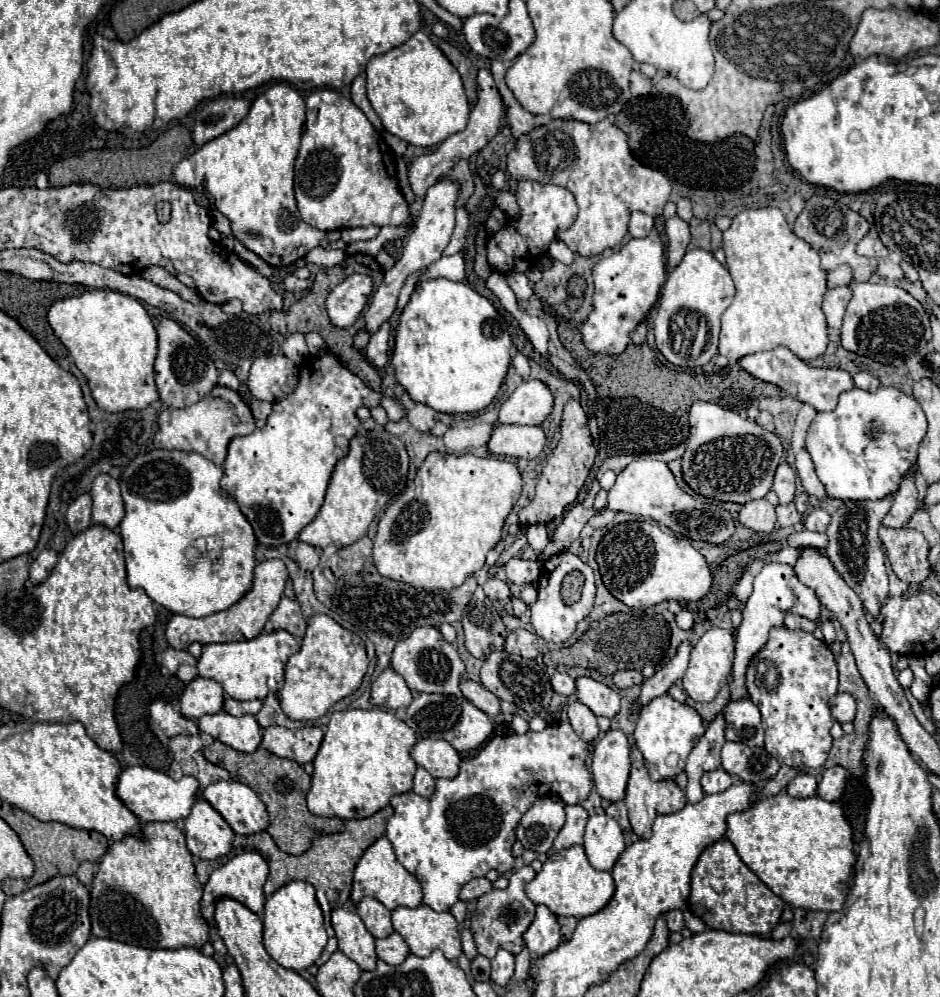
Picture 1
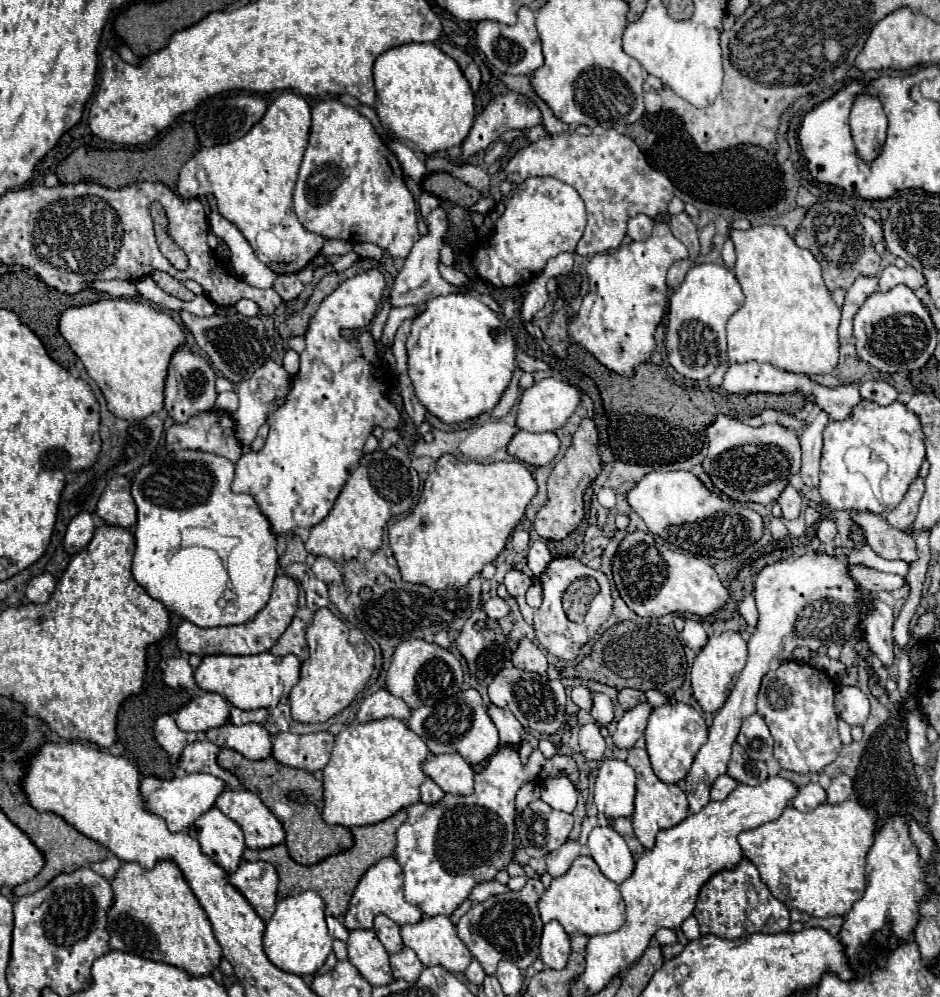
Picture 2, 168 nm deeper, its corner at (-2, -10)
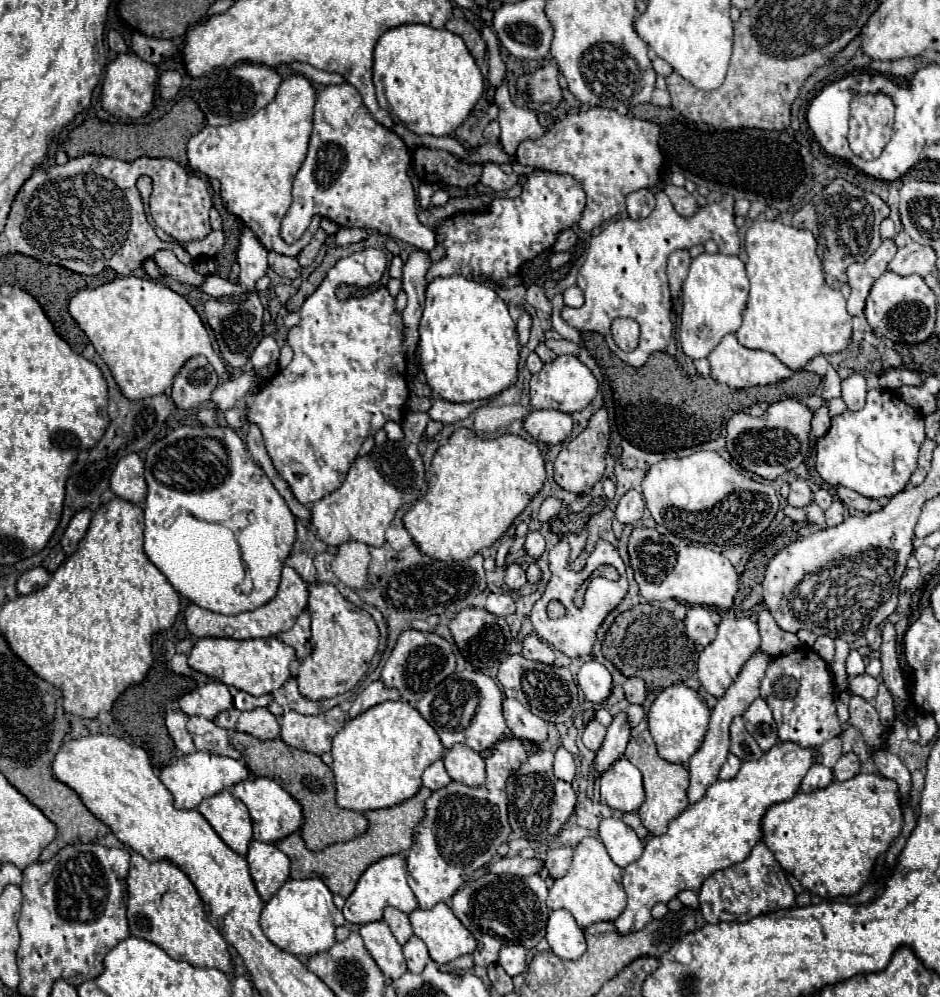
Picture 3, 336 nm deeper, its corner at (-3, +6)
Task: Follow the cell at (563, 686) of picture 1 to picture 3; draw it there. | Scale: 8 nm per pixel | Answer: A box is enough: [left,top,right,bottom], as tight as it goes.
[577,660,613,704]

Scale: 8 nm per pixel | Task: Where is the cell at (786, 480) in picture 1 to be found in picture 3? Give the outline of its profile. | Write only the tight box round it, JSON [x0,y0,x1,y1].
[787,480,811,508]

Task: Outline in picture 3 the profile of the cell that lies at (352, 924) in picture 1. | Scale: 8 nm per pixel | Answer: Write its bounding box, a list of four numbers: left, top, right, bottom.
[359,920,407,980]

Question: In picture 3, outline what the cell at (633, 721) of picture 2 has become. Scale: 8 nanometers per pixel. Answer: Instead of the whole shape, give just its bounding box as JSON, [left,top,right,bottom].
[595,710,631,774]

